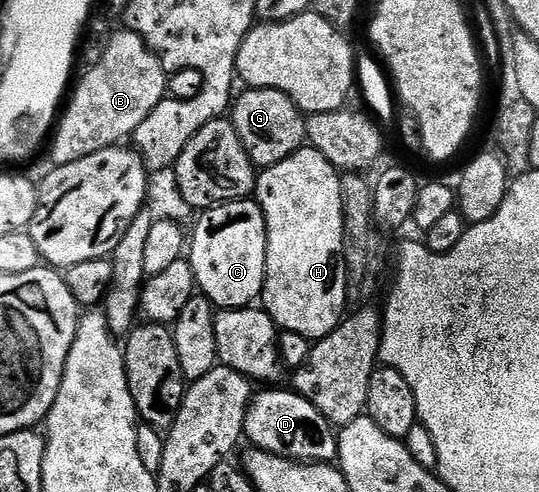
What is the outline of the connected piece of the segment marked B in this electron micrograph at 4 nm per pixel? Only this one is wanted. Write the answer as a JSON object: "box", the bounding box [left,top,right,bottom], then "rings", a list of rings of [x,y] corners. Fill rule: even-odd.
{"box":[49,28,168,166],"rings":[[[119,28],[108,40],[99,63],[80,80],[75,95],[73,90],[71,103],[69,98],[54,127],[49,142],[52,163],[55,166],[73,164],[85,156],[93,156],[93,152],[107,150],[130,139],[138,125],[165,98],[168,79],[168,71],[159,63],[158,54],[143,43],[140,34]]]}

